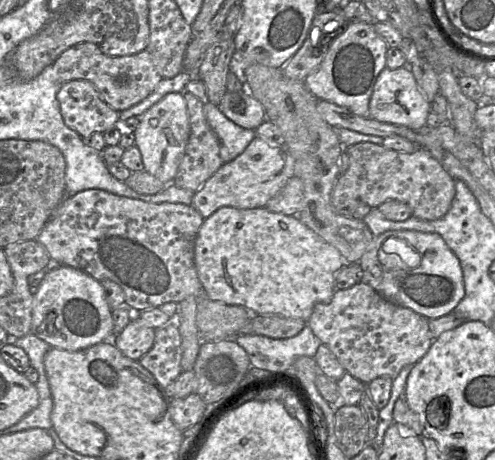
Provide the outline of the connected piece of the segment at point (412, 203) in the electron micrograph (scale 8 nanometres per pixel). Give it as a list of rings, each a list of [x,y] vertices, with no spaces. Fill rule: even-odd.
[[[361,142],[344,150],[348,153],[348,169],[338,177],[331,197],[337,213],[352,216],[360,203],[377,208],[388,200],[408,204],[413,216],[427,221],[440,219],[449,211],[456,194],[456,180],[425,149],[406,153]]]

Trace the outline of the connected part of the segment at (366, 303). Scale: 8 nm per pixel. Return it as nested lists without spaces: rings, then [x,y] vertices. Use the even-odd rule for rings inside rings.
[[[365,282],[358,283],[349,289],[335,290],[328,302],[319,303],[314,307],[307,325],[337,357],[345,371],[364,384],[369,384],[381,376],[395,379],[404,366],[417,363],[434,341],[428,318],[385,299]]]

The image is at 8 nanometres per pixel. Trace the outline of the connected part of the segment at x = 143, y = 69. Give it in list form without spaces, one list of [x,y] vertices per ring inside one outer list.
[[[81,42],[69,47],[56,59],[53,67],[62,83],[75,79],[89,81],[102,99],[118,112],[141,102],[162,79],[148,51],[126,56],[109,56],[93,42]]]

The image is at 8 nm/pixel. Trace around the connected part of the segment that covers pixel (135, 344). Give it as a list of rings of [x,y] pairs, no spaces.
[[[136,316],[117,335],[112,335],[108,341],[116,346],[126,357],[140,360],[153,346],[155,328],[146,325]]]

